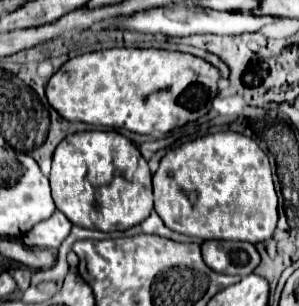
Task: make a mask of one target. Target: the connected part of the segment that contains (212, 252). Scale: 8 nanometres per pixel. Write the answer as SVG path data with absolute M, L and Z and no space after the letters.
M208 240L202 242L202 258L214 272L238 276L252 274L260 264L260 254L250 242Z

